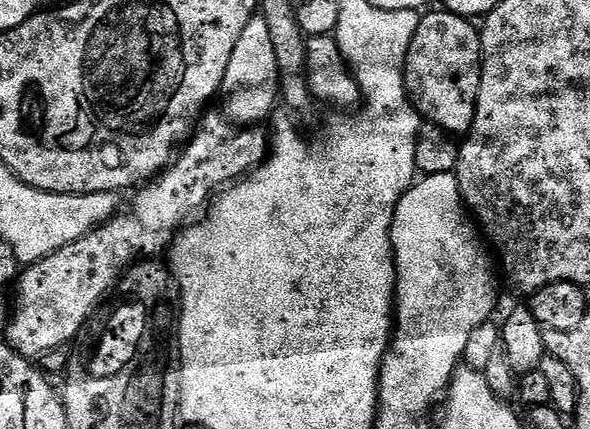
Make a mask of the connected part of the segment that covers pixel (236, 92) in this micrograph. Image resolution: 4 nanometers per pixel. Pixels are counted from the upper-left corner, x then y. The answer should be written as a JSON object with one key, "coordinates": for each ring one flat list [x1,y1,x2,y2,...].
{"coordinates":[[255,17,244,25,244,33,240,33,240,41,236,41,236,49,232,49,232,61,228,61,228,69,224,73,220,92,221,110,227,119,235,125,262,125,275,114,280,103,280,76,276,49,272,49,272,37,268,34,268,21]]}

